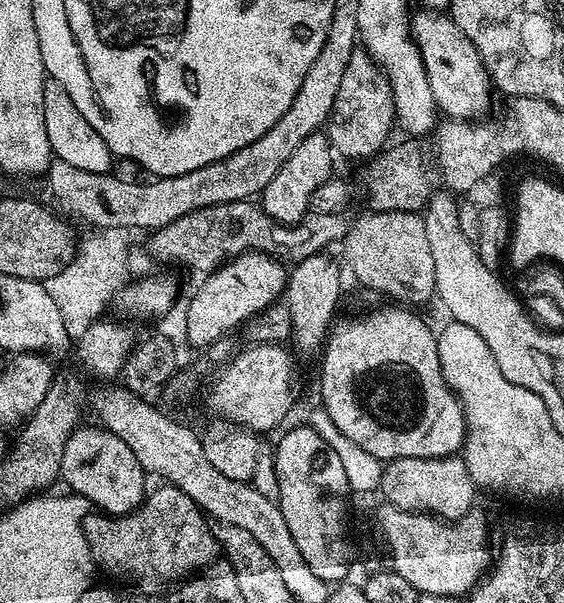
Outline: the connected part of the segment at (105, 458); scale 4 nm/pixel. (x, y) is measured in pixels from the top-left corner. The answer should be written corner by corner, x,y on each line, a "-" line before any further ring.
79,425
77,430
70,433
70,438
62,450
60,478
67,482
69,489
80,498
85,498
91,507
101,513
111,516
127,515
137,510
143,504
148,494
146,488
147,471
142,469
140,460
112,431
101,425

